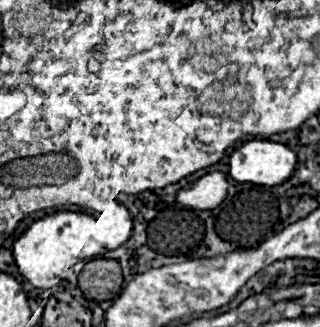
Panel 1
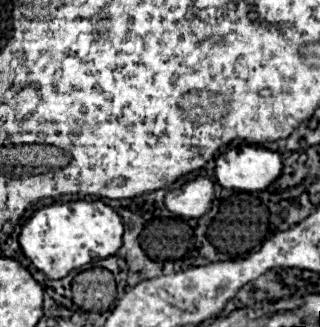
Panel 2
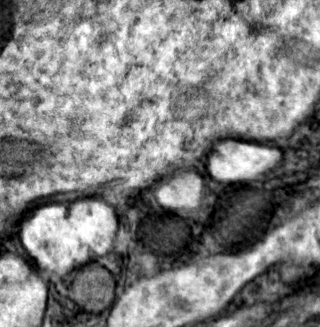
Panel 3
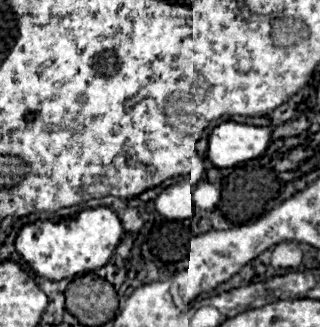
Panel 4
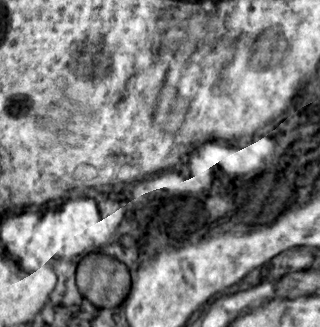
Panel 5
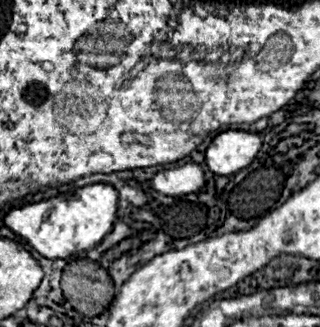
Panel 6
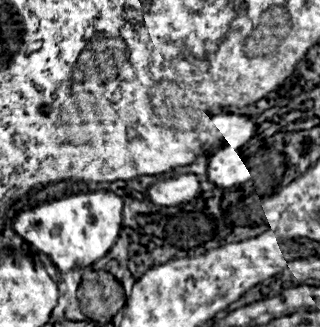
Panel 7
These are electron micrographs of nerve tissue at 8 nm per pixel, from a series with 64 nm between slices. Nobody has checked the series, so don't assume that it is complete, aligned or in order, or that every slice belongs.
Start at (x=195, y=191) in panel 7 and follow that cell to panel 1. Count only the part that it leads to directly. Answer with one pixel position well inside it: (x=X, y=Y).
(x=206, y=193)

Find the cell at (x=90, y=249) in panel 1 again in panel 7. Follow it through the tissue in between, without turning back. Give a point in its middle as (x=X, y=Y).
(x=76, y=230)

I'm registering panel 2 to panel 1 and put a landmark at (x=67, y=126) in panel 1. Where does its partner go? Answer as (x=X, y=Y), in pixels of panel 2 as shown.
(x=75, y=118)

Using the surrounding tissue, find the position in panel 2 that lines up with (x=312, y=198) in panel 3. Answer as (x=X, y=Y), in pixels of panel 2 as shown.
(x=309, y=205)

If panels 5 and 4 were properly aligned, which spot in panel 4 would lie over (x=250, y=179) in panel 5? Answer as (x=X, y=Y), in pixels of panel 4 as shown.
(x=236, y=167)

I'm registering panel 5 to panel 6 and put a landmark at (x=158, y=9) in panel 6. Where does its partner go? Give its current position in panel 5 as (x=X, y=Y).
(x=138, y=13)

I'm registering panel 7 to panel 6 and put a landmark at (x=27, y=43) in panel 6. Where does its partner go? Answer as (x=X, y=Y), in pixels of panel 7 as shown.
(x=40, y=63)

